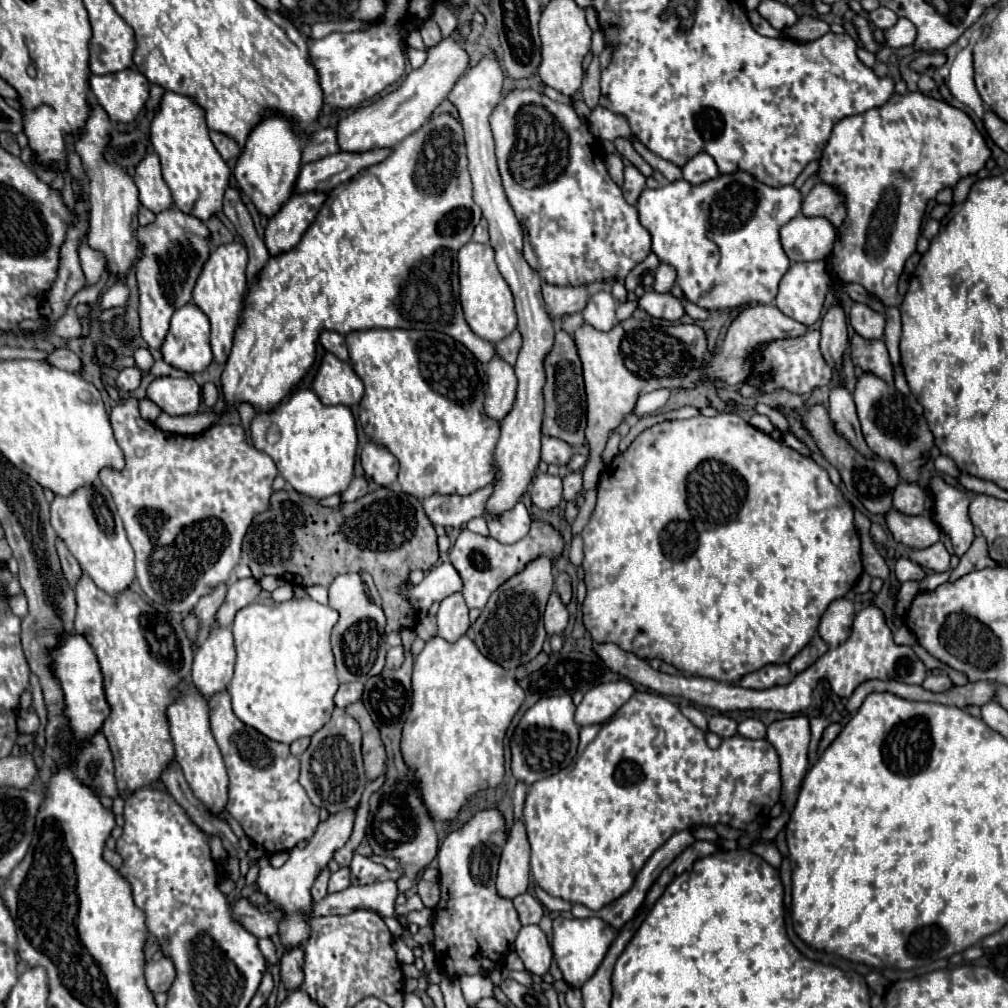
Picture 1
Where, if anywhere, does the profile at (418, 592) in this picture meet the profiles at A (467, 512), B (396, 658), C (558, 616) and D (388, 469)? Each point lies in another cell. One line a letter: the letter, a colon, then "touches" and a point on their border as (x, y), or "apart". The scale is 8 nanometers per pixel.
A: apart
B: apart
C: apart
D: apart

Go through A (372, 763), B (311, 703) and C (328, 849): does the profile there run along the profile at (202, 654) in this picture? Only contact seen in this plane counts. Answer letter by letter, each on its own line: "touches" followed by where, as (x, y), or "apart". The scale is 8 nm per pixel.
A: apart
B: touches (235, 657)
C: apart

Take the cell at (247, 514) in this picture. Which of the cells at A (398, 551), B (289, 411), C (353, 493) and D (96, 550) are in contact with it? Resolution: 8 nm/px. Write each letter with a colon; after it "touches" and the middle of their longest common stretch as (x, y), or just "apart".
A: touches (250, 525)
B: touches (268, 456)
C: apart
D: touches (122, 524)

